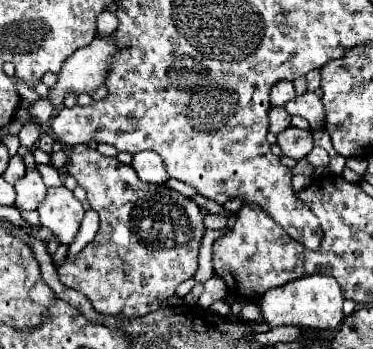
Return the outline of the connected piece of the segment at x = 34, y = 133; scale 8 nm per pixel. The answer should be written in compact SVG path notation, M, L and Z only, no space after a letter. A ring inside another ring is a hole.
M27 123L25 127L21 127L21 131L17 133L17 137L19 137L19 141L21 141L21 145L23 147L35 147L35 143L37 143L37 139L39 139L39 135L41 135L41 129L35 125L35 123Z

